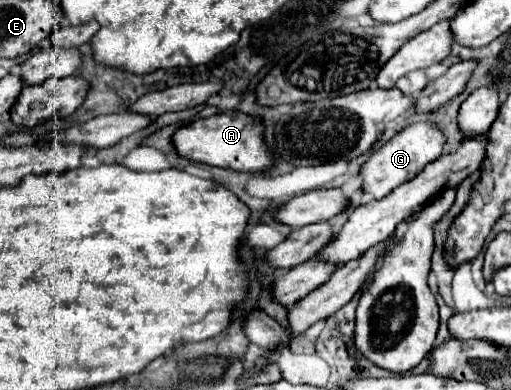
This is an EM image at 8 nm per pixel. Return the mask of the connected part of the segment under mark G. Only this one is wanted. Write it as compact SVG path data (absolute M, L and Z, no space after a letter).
M414 122L406 126L394 138L390 138L382 148L378 148L362 166L362 176L364 176L362 188L368 194L372 194L376 200L384 198L396 186L404 184L406 180L412 180L428 162L436 160L442 154L444 144L446 144L446 136L434 122Z

